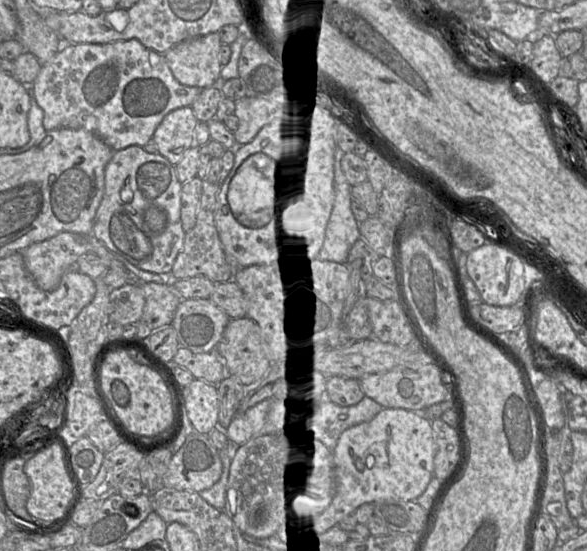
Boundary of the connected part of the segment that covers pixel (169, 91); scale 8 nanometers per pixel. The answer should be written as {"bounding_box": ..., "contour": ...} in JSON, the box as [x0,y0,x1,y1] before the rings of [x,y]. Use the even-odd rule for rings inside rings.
{"bounding_box":[33,39,202,151],"contour":[[[136,39],[106,44],[68,44],[47,62],[33,81],[34,96],[44,112],[46,131],[58,128],[83,128],[100,137],[114,151],[132,145],[144,147],[153,138],[156,128],[171,111],[191,106],[202,89],[185,86],[174,77],[164,54],[147,49]]]}

